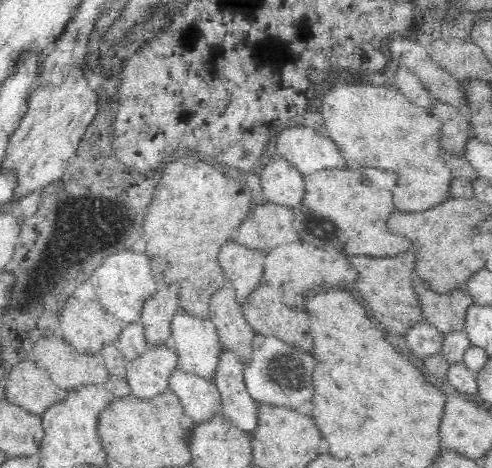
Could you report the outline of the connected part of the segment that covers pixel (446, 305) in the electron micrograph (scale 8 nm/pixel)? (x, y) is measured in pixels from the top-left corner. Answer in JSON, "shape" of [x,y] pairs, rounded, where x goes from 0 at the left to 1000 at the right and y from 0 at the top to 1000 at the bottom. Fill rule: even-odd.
{"shape":[[[837,598],[860,684],[900,712],[937,707],[943,701],[943,654],[961,645],[943,615],[892,628],[870,615],[862,598]]]}

